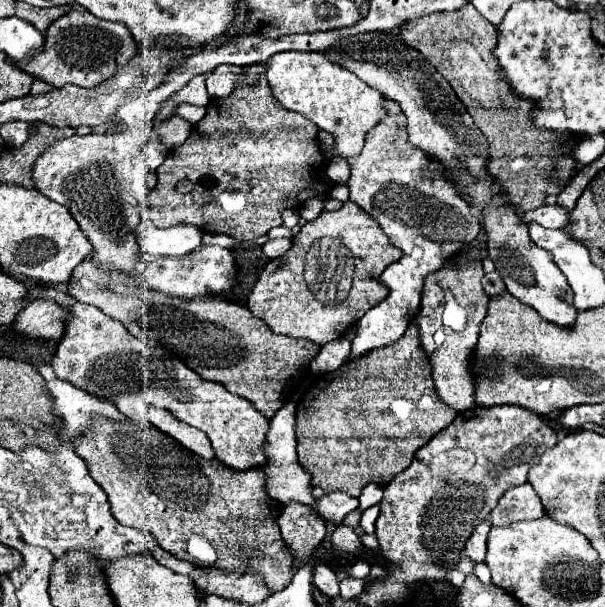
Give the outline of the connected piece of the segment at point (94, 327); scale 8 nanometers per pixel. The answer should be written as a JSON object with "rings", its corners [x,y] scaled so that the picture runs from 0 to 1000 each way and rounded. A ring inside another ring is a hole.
{"rings":[[[48,473],[45,493],[84,493],[117,516],[114,526],[107,526],[104,558],[98,562],[84,595],[94,624],[114,628],[174,661],[187,661],[187,667],[213,690],[220,690],[220,674],[226,667],[248,666],[286,680],[286,687],[296,694],[332,707],[345,720],[355,753],[382,773],[405,776],[435,766],[435,730],[445,694],[438,694],[438,687],[431,687],[431,680],[425,680],[412,661],[382,651],[365,631],[332,624],[276,575],[250,575],[210,549],[197,529],[187,529],[160,506],[131,499],[124,489],[91,473]],[[240,641],[246,664],[236,657],[235,644]]]}

